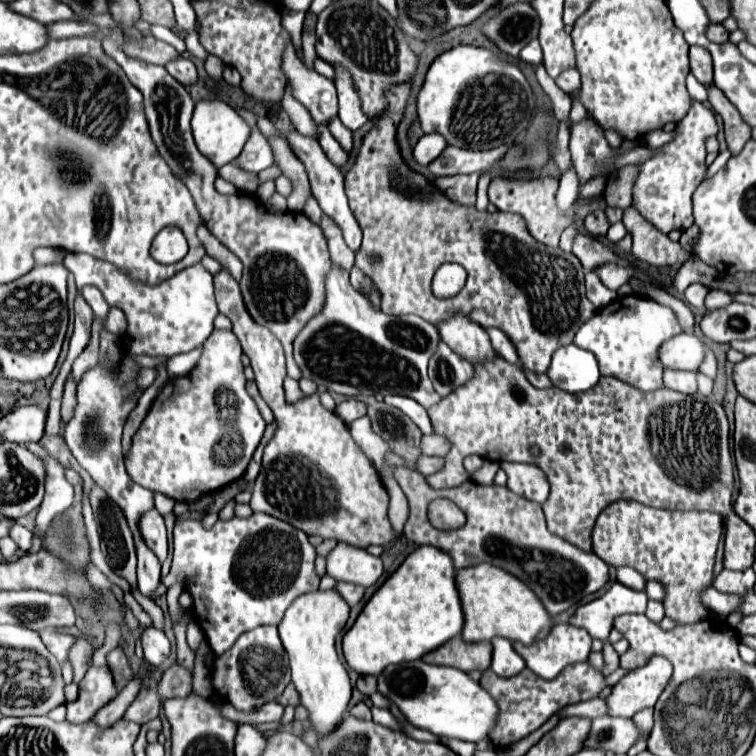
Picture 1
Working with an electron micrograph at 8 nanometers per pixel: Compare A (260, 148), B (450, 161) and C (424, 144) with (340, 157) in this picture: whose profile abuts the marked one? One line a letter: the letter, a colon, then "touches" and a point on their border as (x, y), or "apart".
A: apart
B: apart
C: apart

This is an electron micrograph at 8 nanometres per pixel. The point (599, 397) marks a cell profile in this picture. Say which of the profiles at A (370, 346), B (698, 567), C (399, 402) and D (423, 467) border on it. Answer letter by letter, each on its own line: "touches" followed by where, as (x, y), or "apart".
A: touches (435, 405)
B: touches (652, 506)
C: touches (430, 421)
D: touches (438, 470)

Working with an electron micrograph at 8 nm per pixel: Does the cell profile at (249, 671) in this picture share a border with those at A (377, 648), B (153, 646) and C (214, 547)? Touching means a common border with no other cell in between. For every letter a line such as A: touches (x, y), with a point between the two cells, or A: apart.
A: apart
B: apart
C: touches (243, 633)

